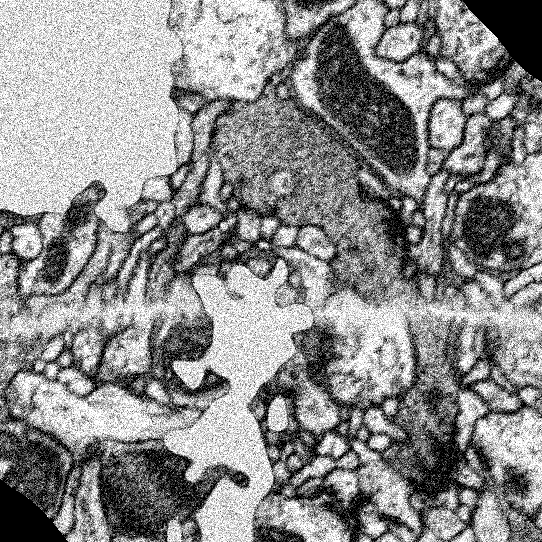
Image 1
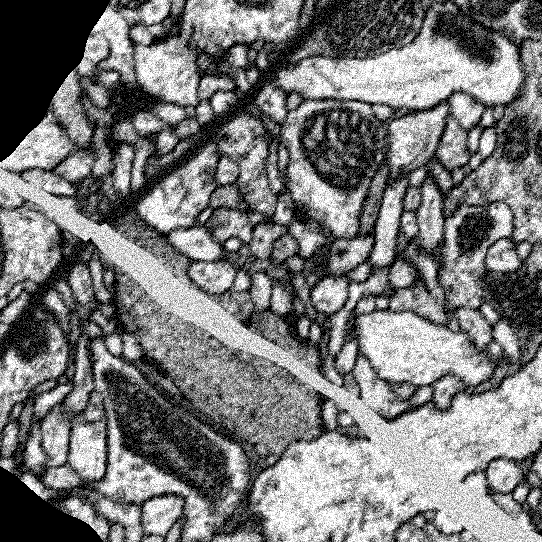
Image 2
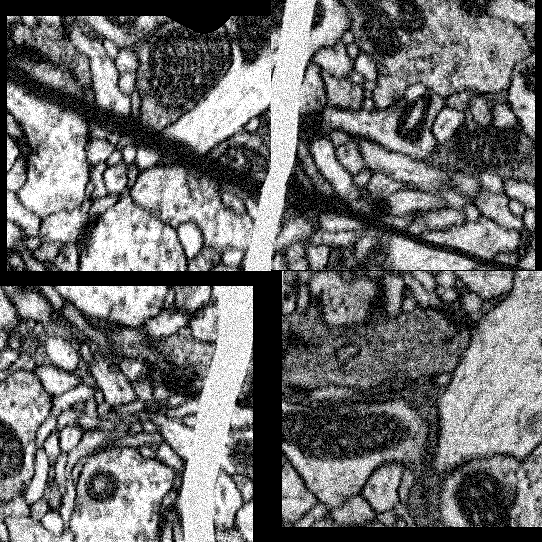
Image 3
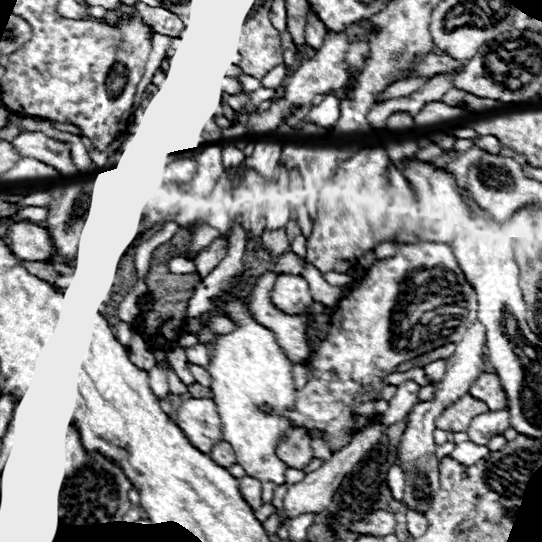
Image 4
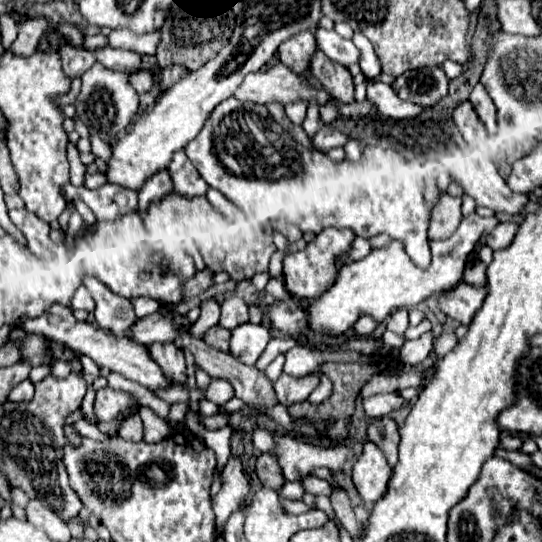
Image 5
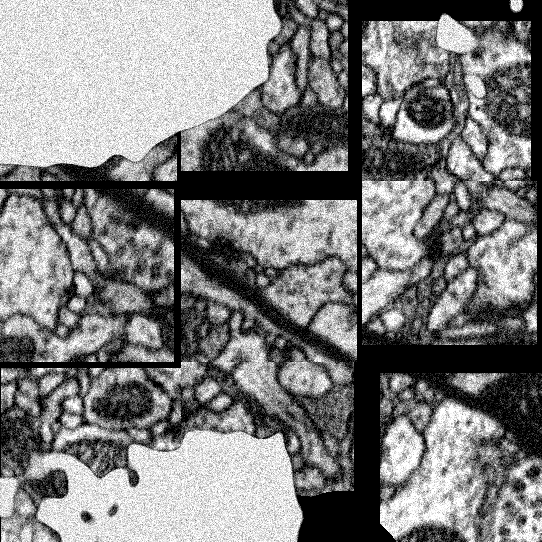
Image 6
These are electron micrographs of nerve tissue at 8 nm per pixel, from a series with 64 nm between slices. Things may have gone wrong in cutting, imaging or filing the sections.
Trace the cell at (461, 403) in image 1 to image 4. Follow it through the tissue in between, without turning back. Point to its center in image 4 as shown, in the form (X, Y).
(314, 32)

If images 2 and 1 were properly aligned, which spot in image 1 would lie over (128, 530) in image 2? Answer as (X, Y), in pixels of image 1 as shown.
(425, 35)

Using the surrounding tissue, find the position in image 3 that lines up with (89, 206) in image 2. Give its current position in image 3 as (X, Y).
(42, 351)

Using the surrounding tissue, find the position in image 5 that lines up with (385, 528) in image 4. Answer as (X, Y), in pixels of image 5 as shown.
(466, 104)

